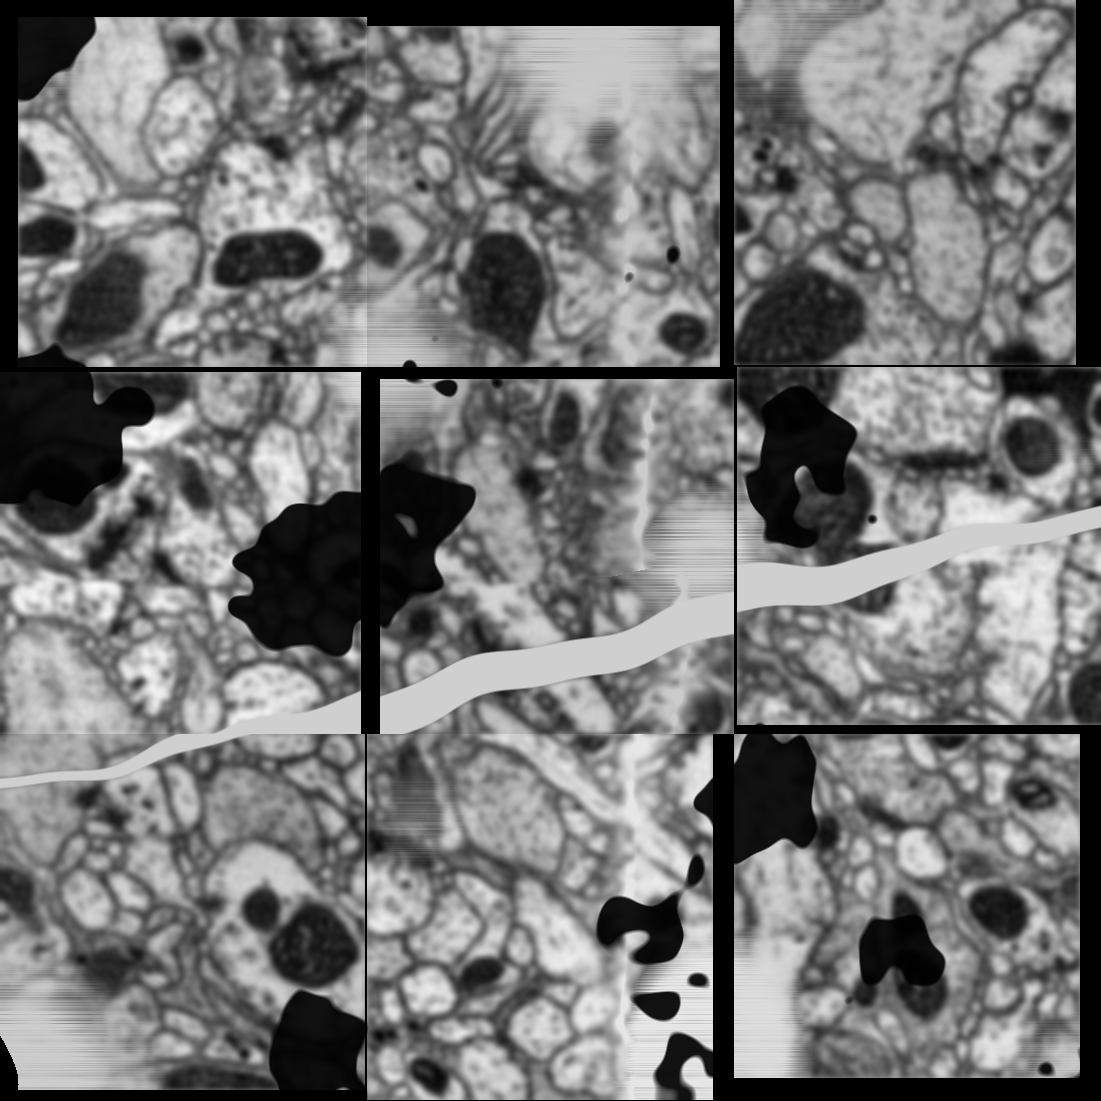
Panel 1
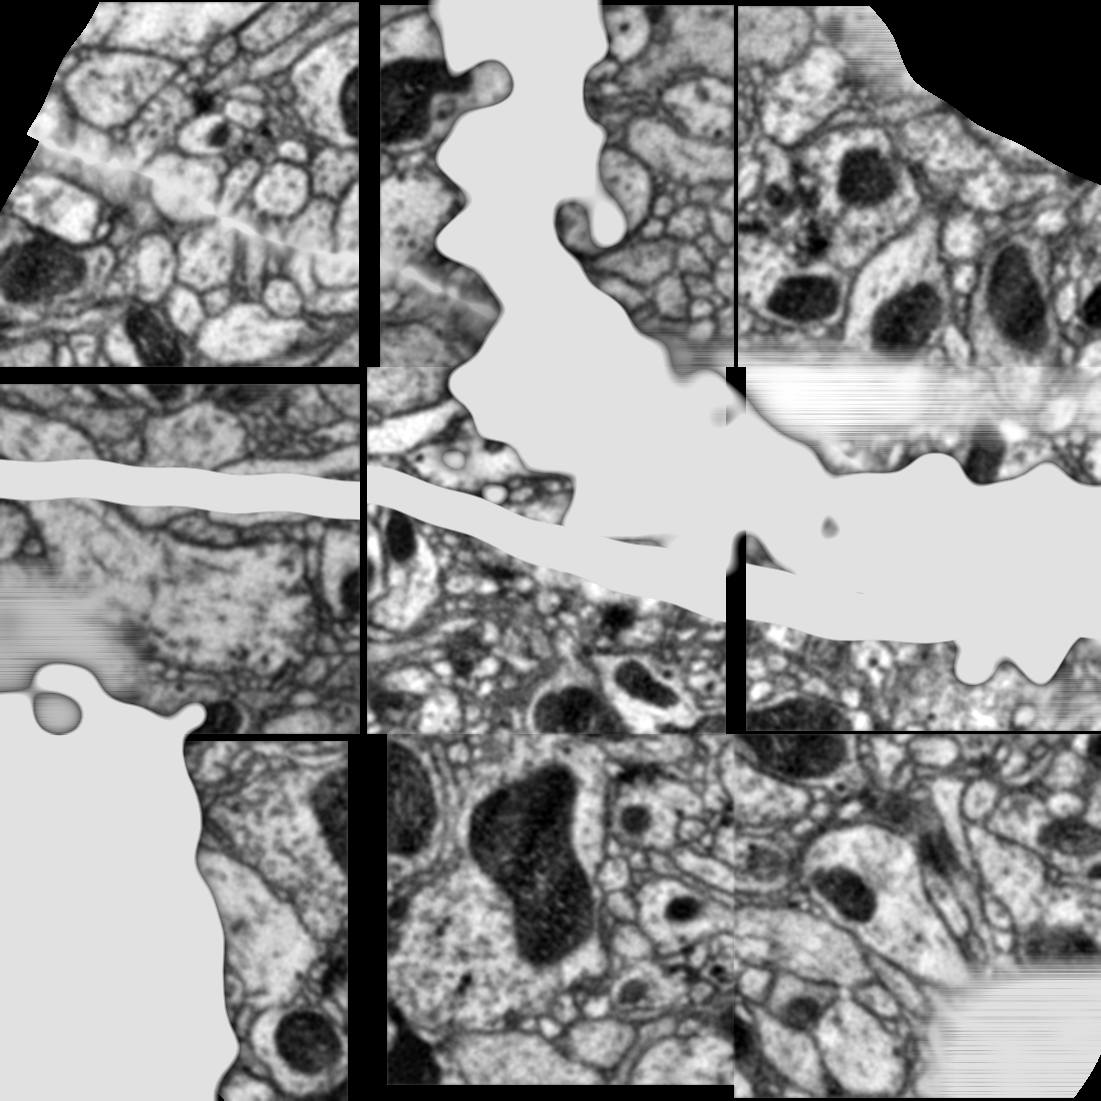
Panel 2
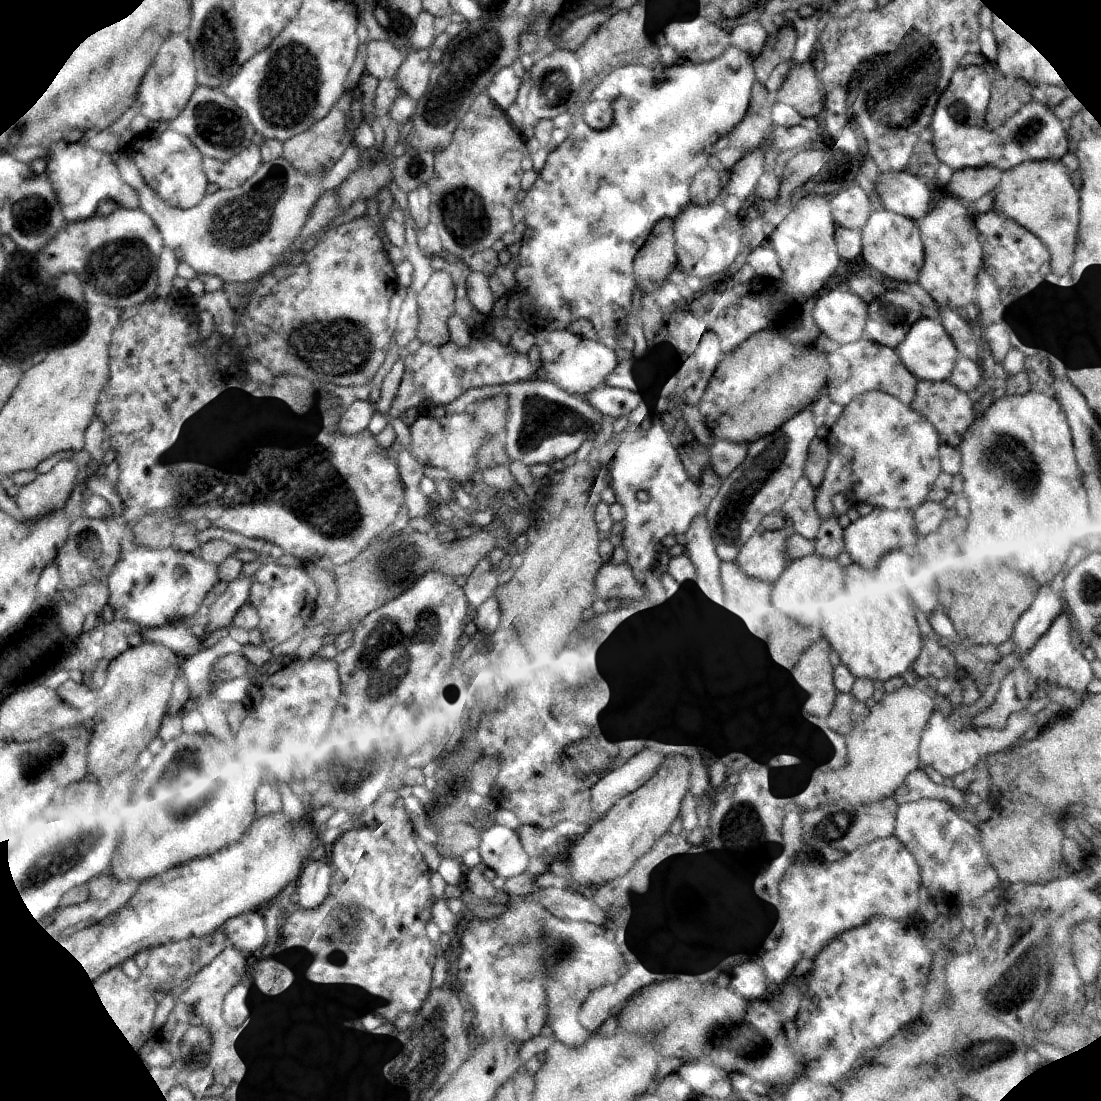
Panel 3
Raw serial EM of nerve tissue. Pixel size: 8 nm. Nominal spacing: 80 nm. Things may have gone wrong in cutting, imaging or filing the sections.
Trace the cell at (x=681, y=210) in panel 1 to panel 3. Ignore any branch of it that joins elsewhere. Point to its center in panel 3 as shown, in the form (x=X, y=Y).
(x=220, y=615)

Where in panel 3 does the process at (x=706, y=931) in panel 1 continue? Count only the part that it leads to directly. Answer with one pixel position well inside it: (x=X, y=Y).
(x=707, y=238)

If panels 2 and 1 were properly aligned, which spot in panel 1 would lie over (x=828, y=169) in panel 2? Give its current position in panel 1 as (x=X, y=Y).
(x=73, y=535)

